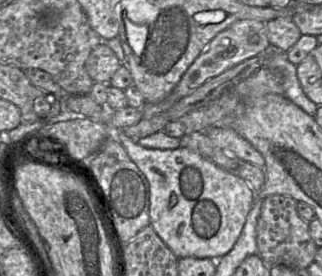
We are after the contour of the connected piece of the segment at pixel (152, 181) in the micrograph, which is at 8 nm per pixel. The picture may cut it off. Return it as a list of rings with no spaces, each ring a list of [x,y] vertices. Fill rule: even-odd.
[[[88,94],[66,95],[64,109],[70,115],[104,123],[110,136],[115,136],[123,145],[149,182],[150,225],[176,257],[218,260],[233,248],[257,196],[248,182],[188,148],[151,149],[139,145],[122,129],[114,129],[108,122],[108,108],[96,103]]]

